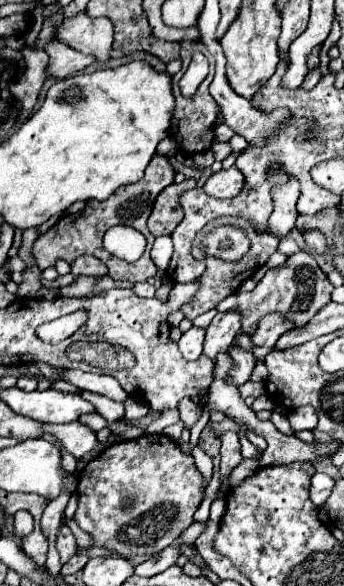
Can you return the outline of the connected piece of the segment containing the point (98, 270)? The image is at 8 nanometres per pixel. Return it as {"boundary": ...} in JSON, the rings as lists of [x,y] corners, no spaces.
{"boundary":[[[81,256],[77,258],[77,262],[71,264],[71,274],[101,278],[101,276],[107,276],[107,266],[93,256]]]}

